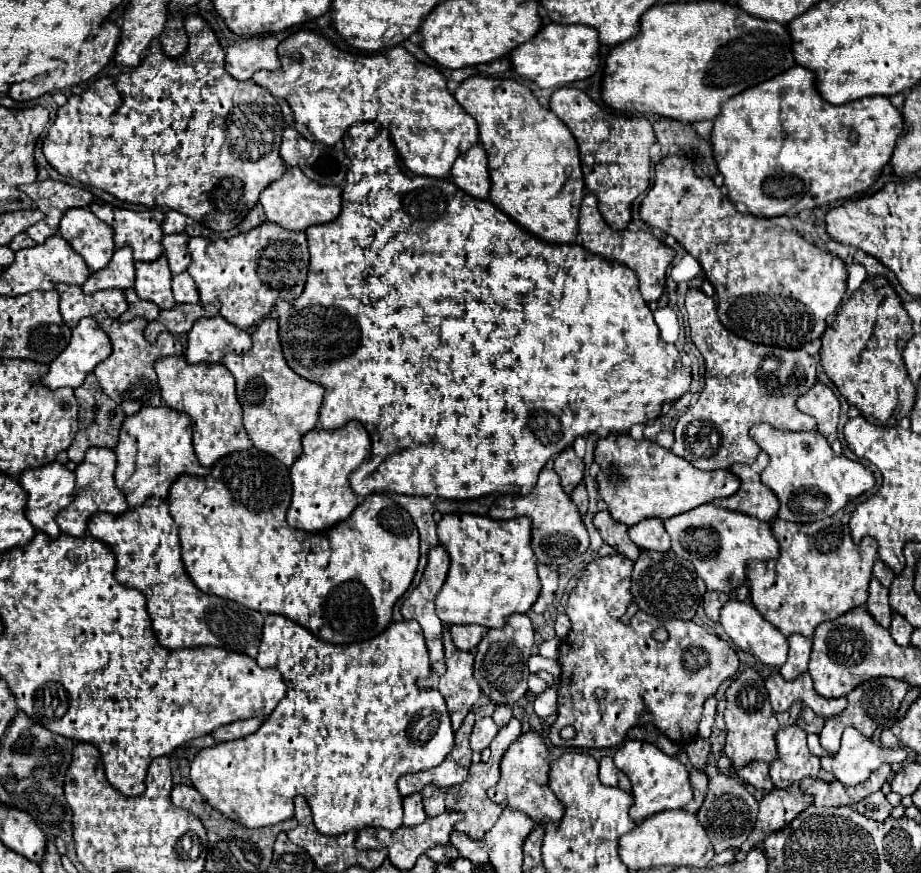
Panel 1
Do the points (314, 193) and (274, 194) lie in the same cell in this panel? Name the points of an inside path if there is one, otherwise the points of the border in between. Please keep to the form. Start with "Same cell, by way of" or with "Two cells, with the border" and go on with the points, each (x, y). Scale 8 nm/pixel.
Same cell, by way of (293, 195), (278, 195)

